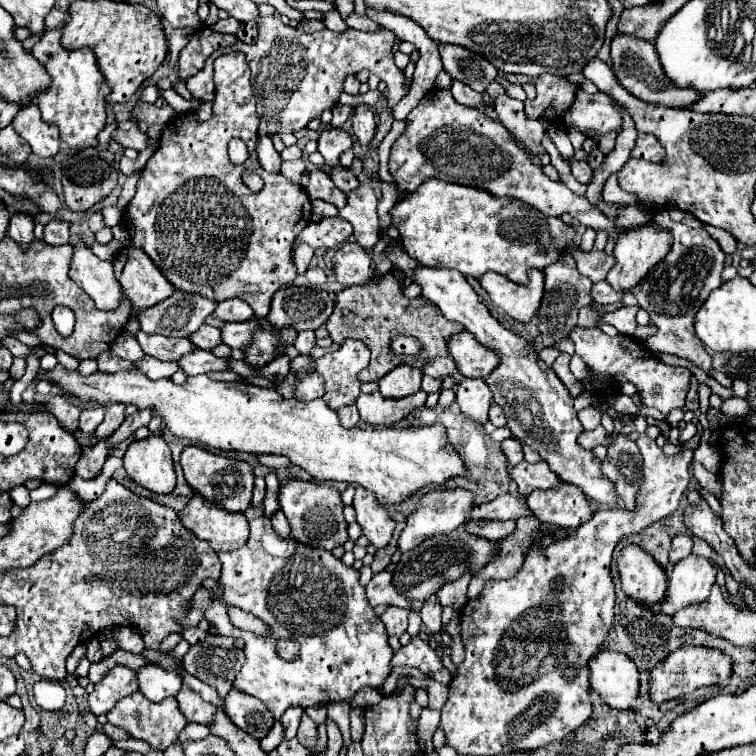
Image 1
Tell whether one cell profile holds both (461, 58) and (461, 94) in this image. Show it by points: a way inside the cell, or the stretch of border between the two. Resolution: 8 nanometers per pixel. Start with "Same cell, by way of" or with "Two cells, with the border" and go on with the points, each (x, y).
Two cells, with the border (453, 80), (460, 80), (462, 83), (467, 83), (470, 87), (472, 87), (472, 89), (475, 89), (476, 91), (479, 91), (481, 94), (483, 94)

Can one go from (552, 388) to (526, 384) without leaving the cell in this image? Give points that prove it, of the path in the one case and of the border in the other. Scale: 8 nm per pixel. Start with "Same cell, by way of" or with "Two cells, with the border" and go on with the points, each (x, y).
Same cell, by way of (539, 384)

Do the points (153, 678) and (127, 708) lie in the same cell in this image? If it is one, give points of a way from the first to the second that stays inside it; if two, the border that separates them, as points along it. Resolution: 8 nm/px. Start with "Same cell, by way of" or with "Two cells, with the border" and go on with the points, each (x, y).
Two cells, with the border (137, 692), (140, 692), (142, 695), (144, 695), (146, 699), (149, 699), (150, 701), (156, 703), (161, 703), (164, 699), (167, 698), (176, 698)

